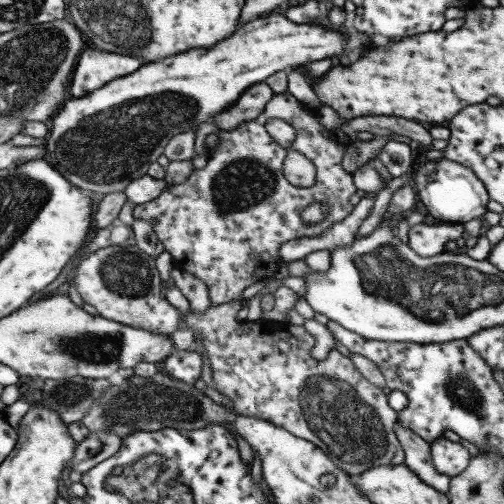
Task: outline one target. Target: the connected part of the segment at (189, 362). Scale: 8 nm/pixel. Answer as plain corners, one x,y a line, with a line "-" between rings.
180,350
166,358
164,370
169,376
190,384
201,378
203,360
196,351

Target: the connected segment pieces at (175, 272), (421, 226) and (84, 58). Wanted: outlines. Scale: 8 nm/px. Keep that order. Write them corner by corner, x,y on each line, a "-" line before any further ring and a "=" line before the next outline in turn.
171,269
170,276
174,278
175,287
181,290
189,301
189,312
204,314
211,307
212,301
208,297
208,287
202,279
178,269
=
419,223
409,230
408,245
421,258
430,258
444,253
447,242
456,241
464,231
461,223
=
87,46
77,60
72,82
68,87
70,97
80,98
116,78
136,72
146,59
132,55
106,52

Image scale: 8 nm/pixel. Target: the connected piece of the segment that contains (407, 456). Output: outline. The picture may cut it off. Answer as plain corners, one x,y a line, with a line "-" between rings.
400,422
395,423
394,432
404,449
403,464
415,472
428,486
448,496
450,477
436,471
432,459
429,458
430,444
414,434
410,428
404,428

